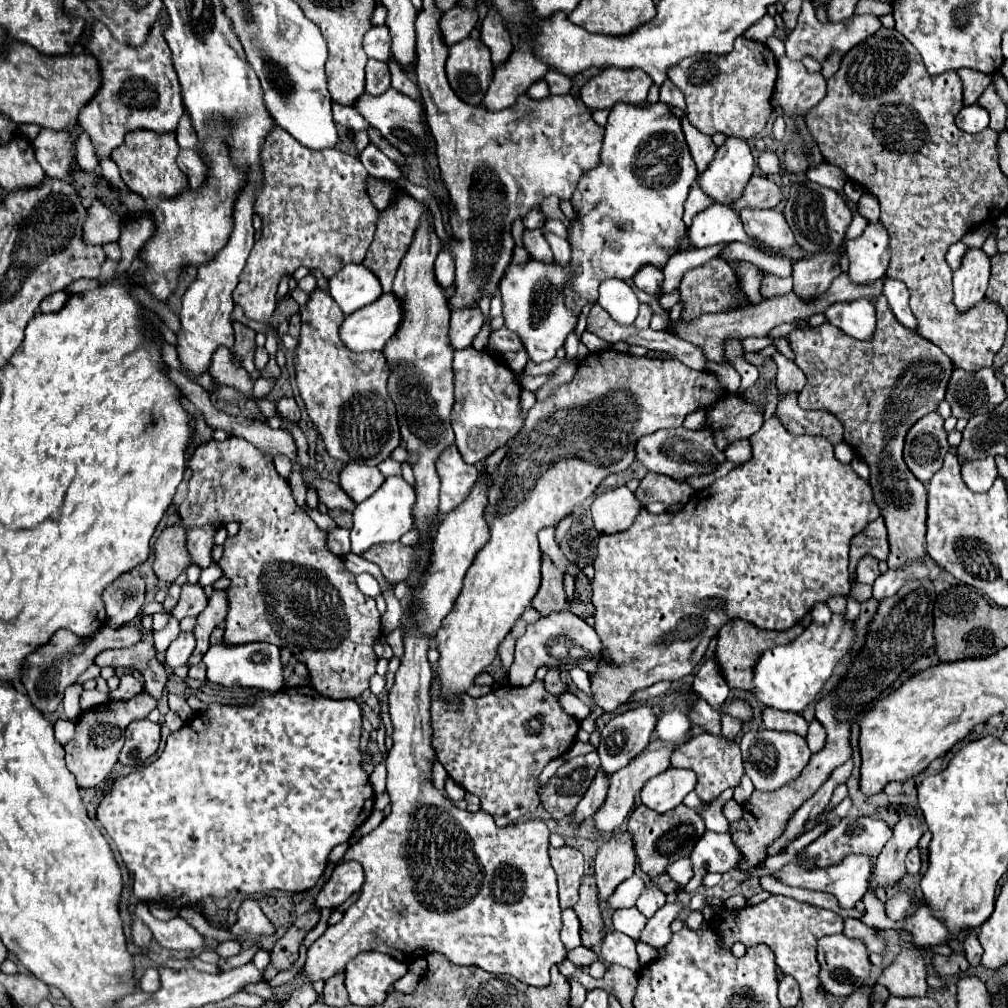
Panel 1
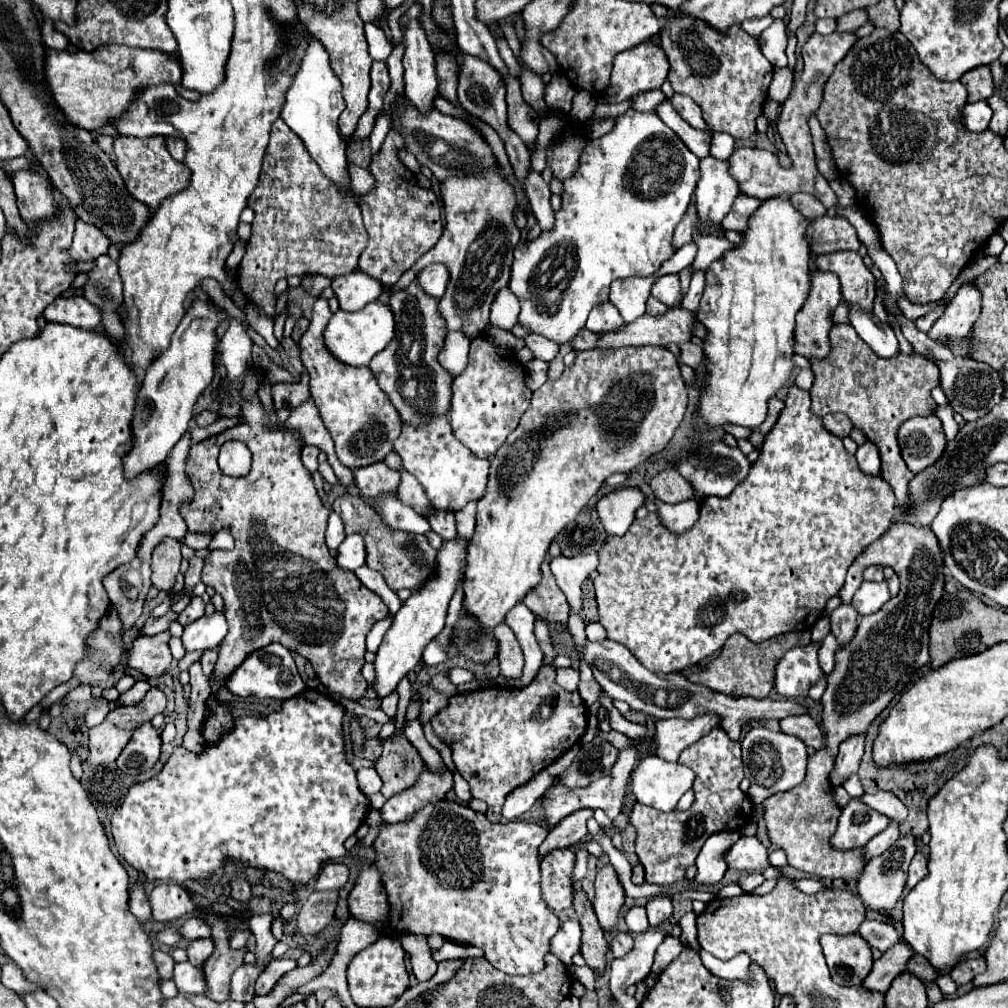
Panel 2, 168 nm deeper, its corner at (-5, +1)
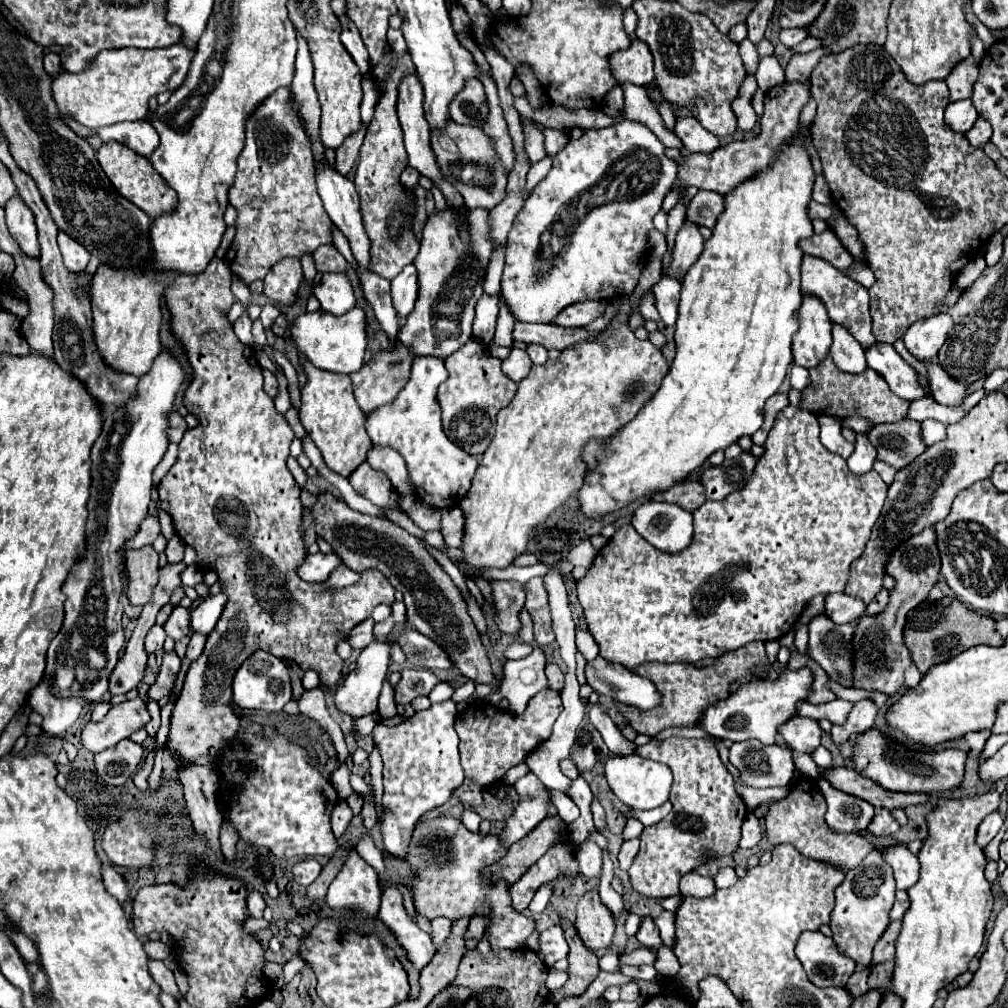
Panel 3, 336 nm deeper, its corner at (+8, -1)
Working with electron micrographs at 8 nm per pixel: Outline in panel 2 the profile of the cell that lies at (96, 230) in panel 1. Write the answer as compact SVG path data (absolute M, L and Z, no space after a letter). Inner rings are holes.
M77 220L69 254L77 262L89 262L89 260L97 260L101 254L107 254L109 244L111 242L105 238L105 234L101 234L101 230Z

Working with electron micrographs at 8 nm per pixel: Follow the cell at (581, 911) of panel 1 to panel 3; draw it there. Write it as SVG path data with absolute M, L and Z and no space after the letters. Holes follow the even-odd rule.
M560 916L560 926L564 928L566 932L566 940L568 940L568 946L570 946L570 954L568 954L568 982L556 990L552 994L552 1000L558 1002L562 996L580 996L586 992L586 988L594 982L594 978L598 976L600 968L598 968L598 956L588 950L584 946L584 942L578 938L578 932L574 928L574 924L566 918L566 916Z

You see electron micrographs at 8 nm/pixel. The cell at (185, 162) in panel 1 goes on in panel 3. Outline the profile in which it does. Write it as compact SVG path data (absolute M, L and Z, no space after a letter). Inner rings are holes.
M136 120L136 122L118 122L112 126L104 126L98 128L96 134L100 136L102 142L120 142L128 148L132 148L134 152L150 158L152 152L158 148L160 144L160 136L158 132L146 122L146 120Z

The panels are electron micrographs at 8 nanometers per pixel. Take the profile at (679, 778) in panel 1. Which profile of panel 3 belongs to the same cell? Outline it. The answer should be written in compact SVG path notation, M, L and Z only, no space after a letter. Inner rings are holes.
M612 754L604 766L604 774L606 774L610 790L630 808L652 810L668 800L670 786L672 786L672 770L666 764L646 760L638 754L630 754L630 756Z

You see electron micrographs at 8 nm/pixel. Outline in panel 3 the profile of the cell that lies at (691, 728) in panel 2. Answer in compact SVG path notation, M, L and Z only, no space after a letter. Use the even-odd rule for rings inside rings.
M802 668L802 670L786 670L780 672L778 680L754 680L750 684L742 684L738 692L734 692L730 698L720 700L712 706L708 706L700 720L698 728L702 728L706 734L720 738L720 740L730 740L730 742L740 742L740 740L750 740L756 738L762 744L776 744L780 742L778 738L778 726L784 724L790 716L794 716L796 702L808 696L808 690L812 686L812 672Z

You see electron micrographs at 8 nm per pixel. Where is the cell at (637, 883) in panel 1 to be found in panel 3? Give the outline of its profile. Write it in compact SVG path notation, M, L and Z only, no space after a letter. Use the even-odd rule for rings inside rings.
M634 838L634 840L626 840L618 852L618 862L620 862L620 870L622 872L628 872L630 870L630 864L634 862L636 858L636 852L640 850L640 840Z

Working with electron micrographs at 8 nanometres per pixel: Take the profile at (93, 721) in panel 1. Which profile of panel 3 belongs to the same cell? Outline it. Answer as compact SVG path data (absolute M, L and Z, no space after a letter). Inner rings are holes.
M142 698L126 700L110 708L110 712L100 722L88 722L82 728L82 746L94 754L112 748L122 738L130 736L134 730L146 726L150 714Z

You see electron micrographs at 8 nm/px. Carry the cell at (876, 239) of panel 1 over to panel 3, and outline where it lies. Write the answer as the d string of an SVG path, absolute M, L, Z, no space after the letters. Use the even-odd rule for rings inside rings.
M804 256L802 260L802 294L812 294L818 296L828 310L828 316L832 322L842 324L864 348L874 344L872 336L872 318L870 318L870 308L868 308L868 290L858 284L856 280L848 278L844 272L834 268L830 262L820 260L816 256Z

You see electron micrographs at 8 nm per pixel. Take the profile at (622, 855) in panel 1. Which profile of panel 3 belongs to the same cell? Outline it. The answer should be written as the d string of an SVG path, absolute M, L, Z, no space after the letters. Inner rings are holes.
M588 890L576 906L576 930L590 950L608 948L614 934L614 916L600 900L598 890Z

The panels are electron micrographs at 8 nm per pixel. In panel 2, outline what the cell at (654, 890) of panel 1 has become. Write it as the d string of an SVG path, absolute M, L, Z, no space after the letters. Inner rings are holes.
M653 898L647 906L647 916L649 916L649 926L655 928L655 926L661 926L665 920L671 918L671 900L669 898Z

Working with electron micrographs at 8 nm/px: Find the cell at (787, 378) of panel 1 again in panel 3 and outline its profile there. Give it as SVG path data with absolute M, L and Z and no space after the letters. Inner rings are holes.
M786 406L784 410L778 412L774 426L768 432L768 440L764 444L764 454L758 458L758 466L752 472L750 480L740 490L728 494L724 500L704 502L700 508L696 508L692 512L694 514L694 538L692 538L690 548L684 548L682 552L676 552L676 554L662 552L662 550L654 548L650 542L646 542L634 530L632 524L624 524L608 540L608 544L598 552L588 574L576 582L576 590L578 590L578 600L584 608L584 618L586 618L588 630L594 636L596 644L600 646L600 656L610 662L618 662L618 664L634 670L644 662L688 662L688 664L694 664L702 658L716 658L722 652L746 646L748 642L756 642L756 640L768 642L768 640L782 638L800 620L800 614L808 606L812 596L844 590L846 580L848 580L850 562L856 560L864 552L866 542L870 540L872 526L876 524L880 510L884 506L886 490L888 490L888 486L882 482L882 478L874 470L858 476L848 470L846 460L842 456L832 454L830 450L826 450L822 446L820 424L818 424L818 418L814 418L814 414L802 412L796 406Z

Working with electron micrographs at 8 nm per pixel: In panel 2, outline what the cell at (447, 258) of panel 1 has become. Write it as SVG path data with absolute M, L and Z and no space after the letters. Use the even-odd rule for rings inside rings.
M431 264L417 274L419 288L423 288L425 294L429 294L431 298L437 298L437 300L445 294L447 282L449 282L449 272L443 264Z

